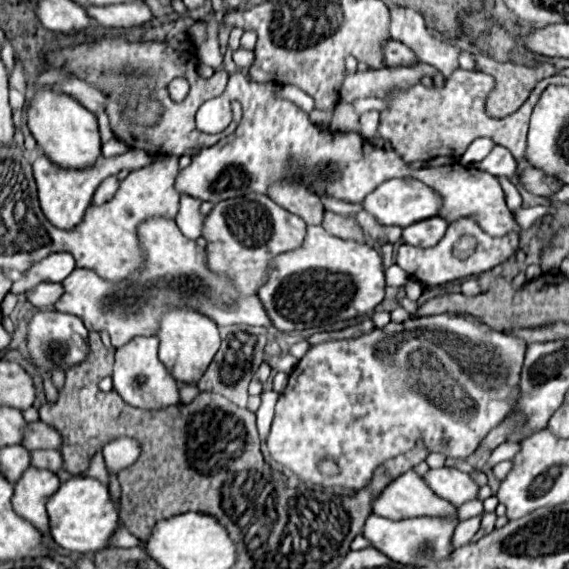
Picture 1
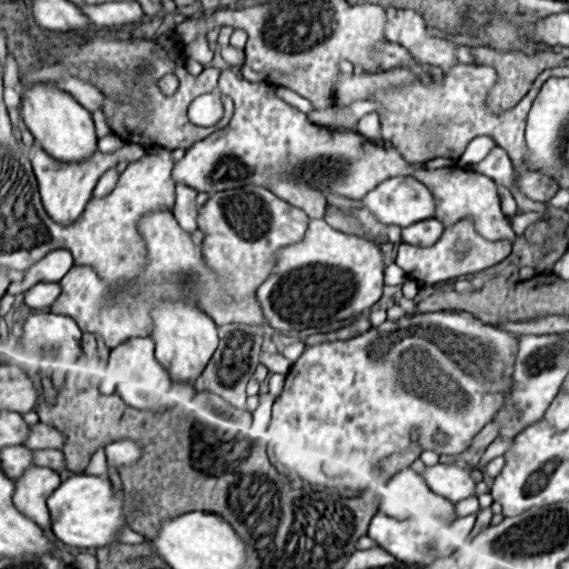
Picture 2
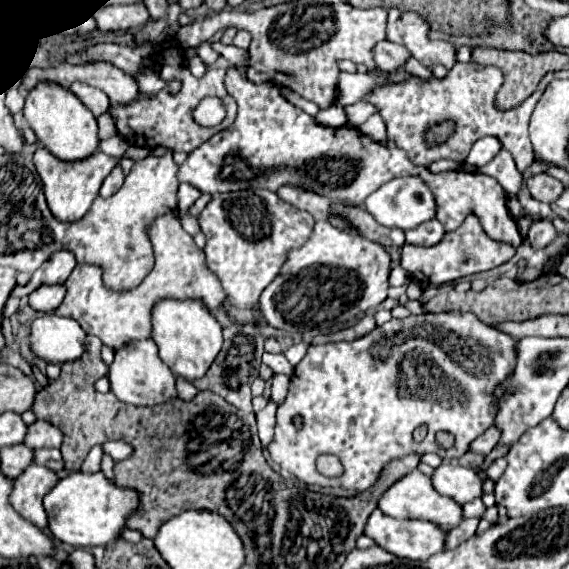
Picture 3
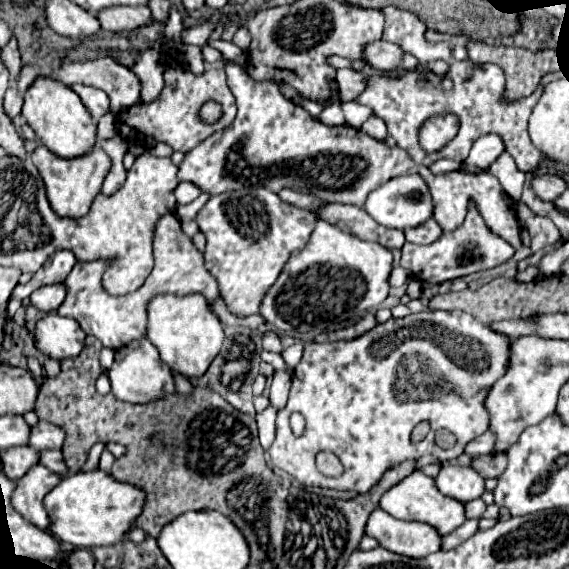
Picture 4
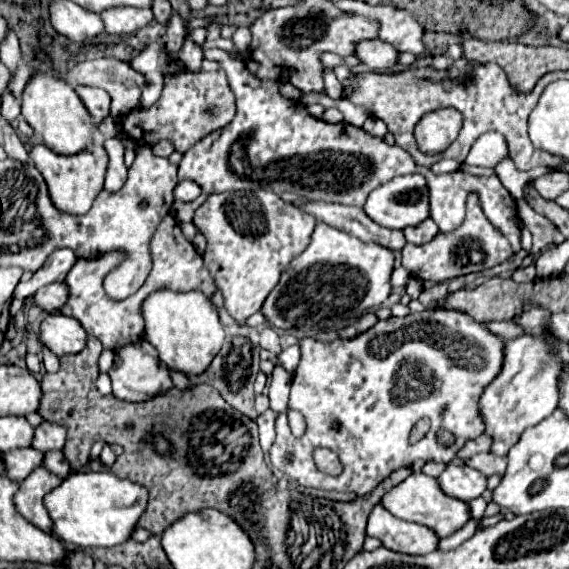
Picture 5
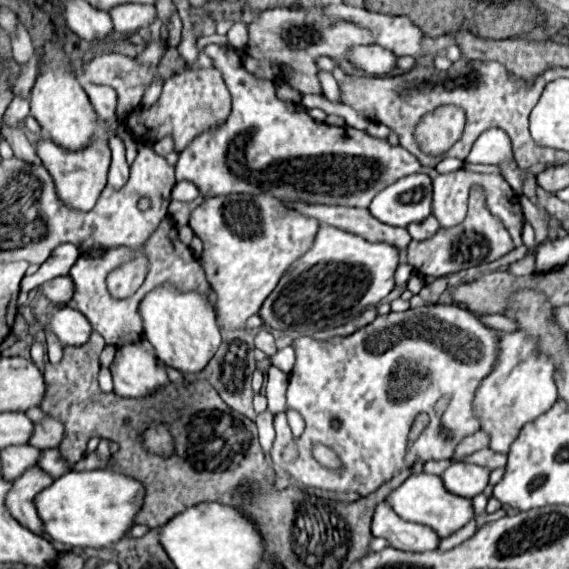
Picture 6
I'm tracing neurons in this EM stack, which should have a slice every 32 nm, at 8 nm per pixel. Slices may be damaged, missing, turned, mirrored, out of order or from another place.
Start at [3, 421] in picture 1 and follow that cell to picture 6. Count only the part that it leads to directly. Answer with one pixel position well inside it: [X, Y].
[9, 430]

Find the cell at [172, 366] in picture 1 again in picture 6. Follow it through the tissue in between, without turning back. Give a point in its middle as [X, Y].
[183, 329]

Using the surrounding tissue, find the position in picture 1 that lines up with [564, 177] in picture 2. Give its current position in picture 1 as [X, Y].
[568, 173]

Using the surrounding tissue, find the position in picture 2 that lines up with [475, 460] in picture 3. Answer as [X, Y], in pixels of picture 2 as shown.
[471, 458]

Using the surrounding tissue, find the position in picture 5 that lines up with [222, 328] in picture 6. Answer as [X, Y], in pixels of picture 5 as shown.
[226, 325]

